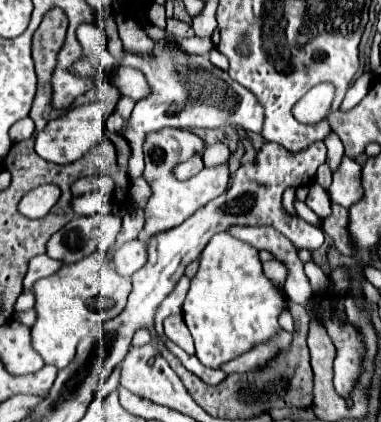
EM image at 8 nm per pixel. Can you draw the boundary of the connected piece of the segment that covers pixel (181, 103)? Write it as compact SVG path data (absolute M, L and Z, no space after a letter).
M153 42L151 54L135 54L123 50L119 66L129 66L141 70L149 84L149 96L137 100L131 114L131 128L123 136L127 138L133 154L129 158L129 176L139 178L143 174L143 152L141 144L147 134L157 132L165 126L171 128L221 128L221 126L241 126L249 132L261 132L263 126L263 108L257 98L231 80L231 76L213 66L209 56L181 54L173 42Z

